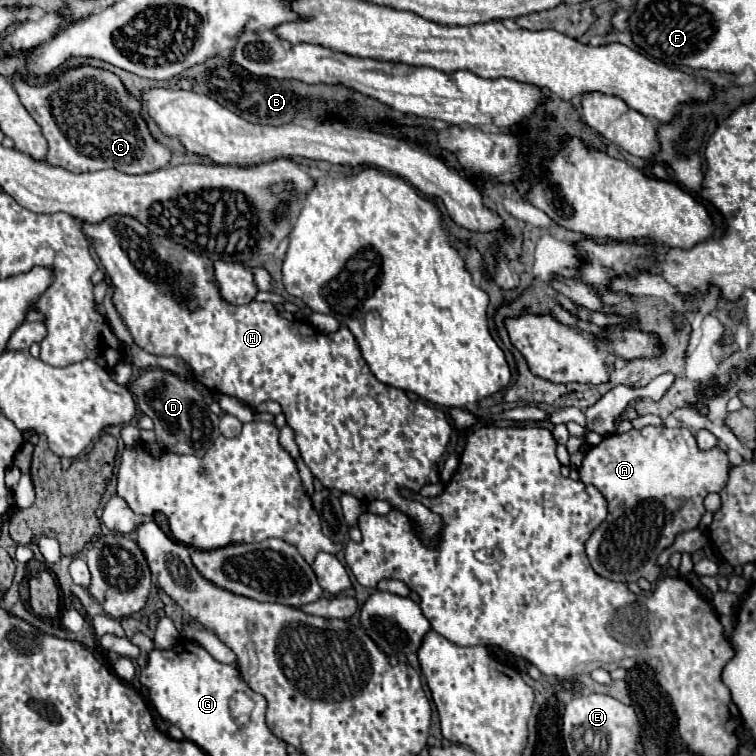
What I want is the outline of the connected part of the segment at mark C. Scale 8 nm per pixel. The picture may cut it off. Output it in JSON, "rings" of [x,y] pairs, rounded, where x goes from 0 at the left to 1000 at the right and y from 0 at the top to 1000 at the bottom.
{"rings":[[[104,85],[57,108],[36,106],[20,95],[15,111],[33,146],[54,167],[65,193],[60,212],[67,220],[91,228],[152,222],[165,230],[192,230],[224,217],[226,198],[202,183],[192,156],[187,153],[187,132],[165,116],[155,98],[118,85]]]}

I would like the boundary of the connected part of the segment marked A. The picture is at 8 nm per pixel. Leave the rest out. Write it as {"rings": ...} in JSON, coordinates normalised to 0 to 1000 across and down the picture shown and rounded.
{"rings":[[[853,563],[853,566],[848,566],[848,569],[840,569],[840,566],[837,566],[837,569],[832,569],[829,574],[811,574],[811,577],[798,579],[795,587],[784,590],[784,593],[774,601],[771,614],[769,614],[769,619],[766,619],[766,632],[769,632],[774,640],[784,640],[784,643],[803,659],[803,667],[806,667],[806,683],[803,683],[800,696],[792,696],[792,698],[782,706],[782,712],[776,714],[776,735],[779,735],[782,751],[784,751],[792,762],[806,765],[806,767],[811,767],[811,770],[835,770],[835,767],[840,770],[840,767],[845,767],[845,765],[853,765],[853,767],[858,767],[858,770],[869,770],[869,765],[872,765],[872,759],[874,759],[874,749],[869,746],[872,733],[874,733],[882,722],[888,722],[890,712],[893,712],[898,704],[914,701],[914,698],[919,698],[919,696],[925,693],[925,685],[927,685],[930,677],[933,677],[933,672],[930,672],[930,656],[933,656],[935,651],[951,651],[951,648],[954,648],[954,643],[959,640],[962,622],[964,622],[962,601],[959,601],[956,595],[951,595],[951,593],[943,593],[943,595],[938,595],[938,598],[927,598],[927,595],[922,593],[919,577],[917,577],[909,566]]]}

